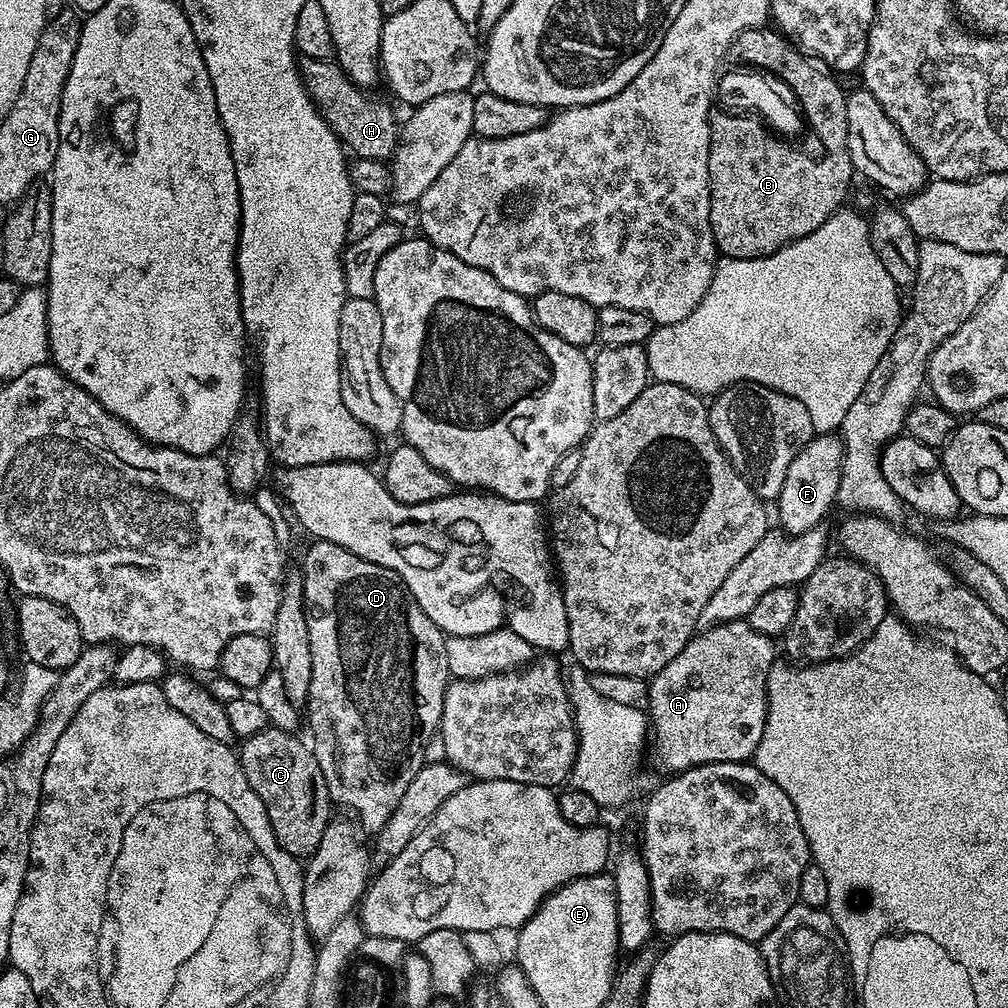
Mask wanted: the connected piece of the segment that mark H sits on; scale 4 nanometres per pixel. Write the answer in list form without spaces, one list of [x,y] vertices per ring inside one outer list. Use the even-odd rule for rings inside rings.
[[[303,59],[300,69],[312,101],[324,121],[357,159],[381,162],[391,159],[400,141],[400,120],[386,103],[370,97],[372,95],[357,86],[334,60]]]

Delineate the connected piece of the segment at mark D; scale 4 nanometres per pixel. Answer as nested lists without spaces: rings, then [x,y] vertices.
[[[316,540],[308,548],[304,556],[304,613],[306,626],[310,630],[310,658],[314,658],[314,670],[310,674],[310,694],[306,705],[306,724],[312,727],[310,747],[318,758],[318,766],[322,766],[322,778],[326,778],[328,793],[333,805],[349,808],[357,825],[365,833],[375,834],[386,826],[390,814],[398,810],[402,796],[410,787],[410,782],[422,770],[426,763],[424,755],[428,752],[428,743],[437,735],[444,709],[444,692],[450,683],[450,673],[446,662],[446,637],[444,631],[430,618],[426,618],[426,610],[418,606],[418,602],[408,593],[407,586],[400,581],[400,575],[394,570],[386,570],[386,566],[378,566],[374,562],[366,562],[366,558],[358,558],[358,554],[350,554],[342,546],[334,542]]]

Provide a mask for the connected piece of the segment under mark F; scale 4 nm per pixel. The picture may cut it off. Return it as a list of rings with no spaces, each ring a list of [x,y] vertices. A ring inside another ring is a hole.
[[[816,434],[812,441],[790,462],[790,470],[786,470],[786,482],[782,482],[782,490],[778,497],[780,504],[780,524],[788,536],[797,536],[817,527],[820,520],[832,504],[837,503],[838,482],[844,461],[844,444],[836,434]]]

